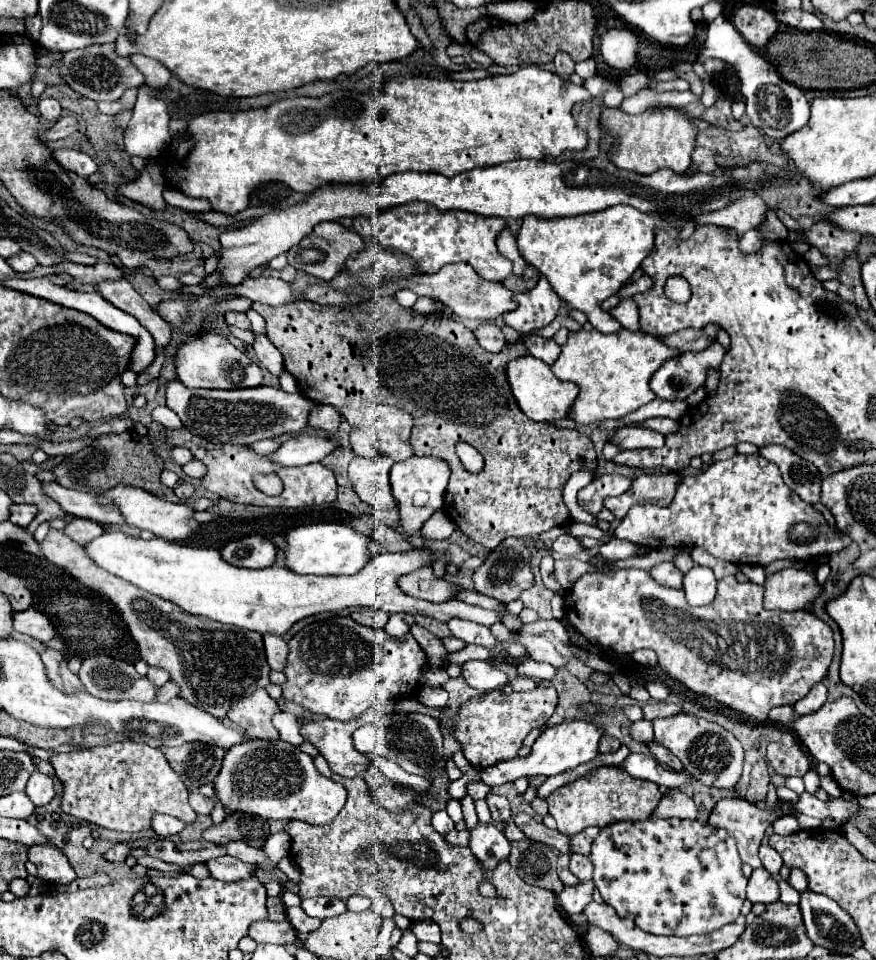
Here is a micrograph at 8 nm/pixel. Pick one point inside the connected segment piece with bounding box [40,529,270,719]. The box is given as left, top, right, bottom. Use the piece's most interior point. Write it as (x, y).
(213, 663)

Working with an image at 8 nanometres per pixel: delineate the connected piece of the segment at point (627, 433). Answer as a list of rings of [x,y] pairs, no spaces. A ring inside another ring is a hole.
[[[624,427],[614,433],[612,441],[618,443],[618,447],[622,449],[636,449],[636,447],[662,447],[666,437],[648,427]]]

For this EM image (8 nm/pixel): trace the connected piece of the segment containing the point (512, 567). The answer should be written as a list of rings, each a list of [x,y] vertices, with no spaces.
[[[554,527],[552,531],[542,533],[538,537],[522,537],[522,539],[510,537],[506,541],[502,541],[496,549],[488,551],[482,567],[476,569],[476,573],[472,577],[476,591],[482,593],[482,595],[488,595],[488,597],[494,597],[502,603],[510,603],[510,601],[518,599],[524,589],[530,589],[534,585],[534,573],[532,573],[532,567],[530,567],[532,551],[548,549],[558,539],[558,535],[562,535],[562,533],[566,533],[564,527]]]

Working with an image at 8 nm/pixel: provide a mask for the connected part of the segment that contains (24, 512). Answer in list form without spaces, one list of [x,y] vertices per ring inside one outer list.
[[[12,505],[10,519],[12,519],[12,523],[16,523],[20,527],[28,527],[36,515],[38,515],[38,509],[34,505]]]

